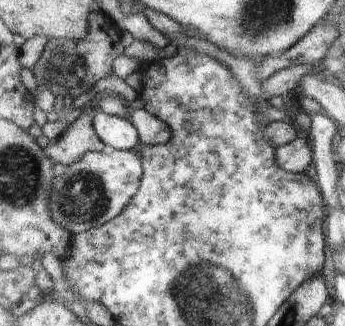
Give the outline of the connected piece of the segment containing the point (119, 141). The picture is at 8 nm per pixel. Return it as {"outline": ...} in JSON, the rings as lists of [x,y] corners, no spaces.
{"outline":[[[96,112],[92,119],[93,128],[104,145],[117,150],[130,151],[138,144],[139,135],[129,118]]]}

